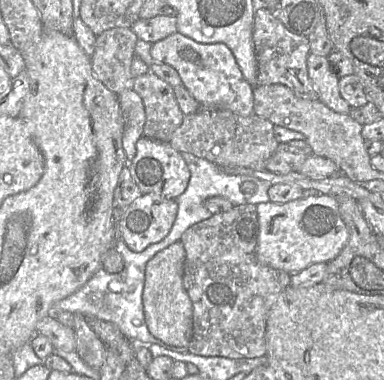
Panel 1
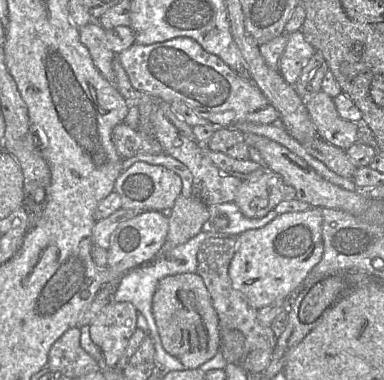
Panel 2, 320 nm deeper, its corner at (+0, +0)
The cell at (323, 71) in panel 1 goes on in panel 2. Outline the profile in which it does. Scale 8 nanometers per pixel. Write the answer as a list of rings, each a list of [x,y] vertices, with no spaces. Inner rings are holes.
[[[320,90],[304,99],[319,137],[344,150],[357,142],[358,123],[343,119],[331,96]]]

